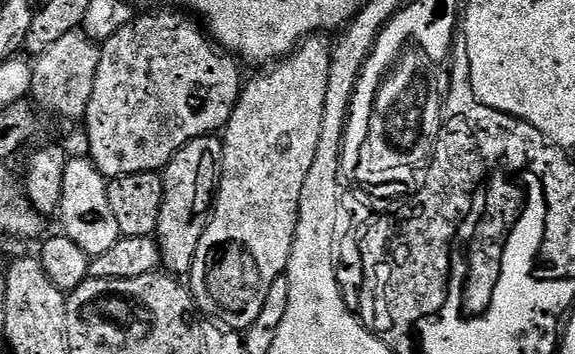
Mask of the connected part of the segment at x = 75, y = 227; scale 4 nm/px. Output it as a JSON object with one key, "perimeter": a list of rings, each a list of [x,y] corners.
{"perimeter":[[[85,156],[67,160],[64,167],[64,189],[62,198],[60,199],[60,207],[58,213],[62,217],[61,232],[68,238],[72,239],[72,243],[76,243],[76,247],[80,247],[80,251],[84,251],[87,257],[95,257],[96,255],[104,255],[104,251],[108,251],[122,236],[120,231],[120,223],[116,223],[116,215],[112,215],[112,207],[108,207],[108,191],[106,190],[108,181],[102,176],[102,172],[94,166],[94,162]]]}

